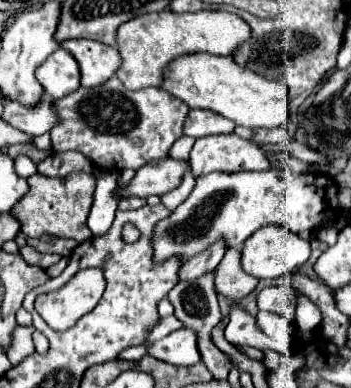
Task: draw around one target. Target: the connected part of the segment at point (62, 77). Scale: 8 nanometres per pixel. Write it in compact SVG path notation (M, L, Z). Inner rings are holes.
M63 48L55 50L35 72L37 80L51 98L63 98L79 88L77 60Z

